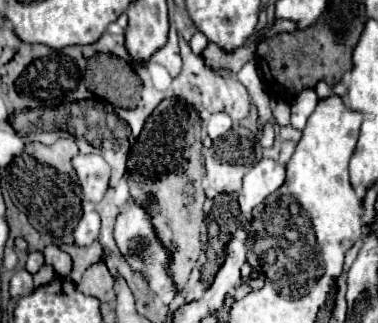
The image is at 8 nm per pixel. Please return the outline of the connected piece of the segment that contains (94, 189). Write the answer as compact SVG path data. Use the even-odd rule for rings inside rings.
M78 154L72 160L72 166L78 174L86 200L100 202L106 194L110 178L110 166L106 164L106 160L102 160L102 156L98 154Z

